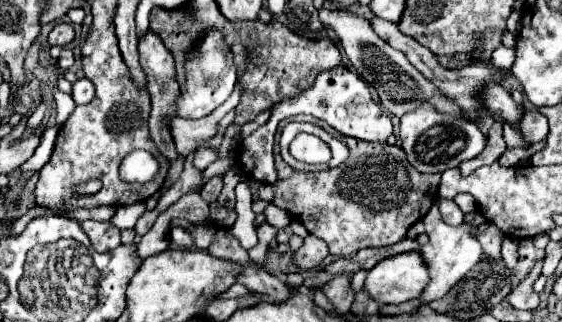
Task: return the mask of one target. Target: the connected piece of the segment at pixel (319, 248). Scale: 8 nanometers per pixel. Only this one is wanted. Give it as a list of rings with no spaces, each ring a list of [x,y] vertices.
[[[307,236],[303,246],[291,254],[291,260],[297,268],[301,270],[313,270],[317,268],[325,258],[329,256],[327,252],[327,244],[323,244],[323,240],[319,240],[317,236]]]

